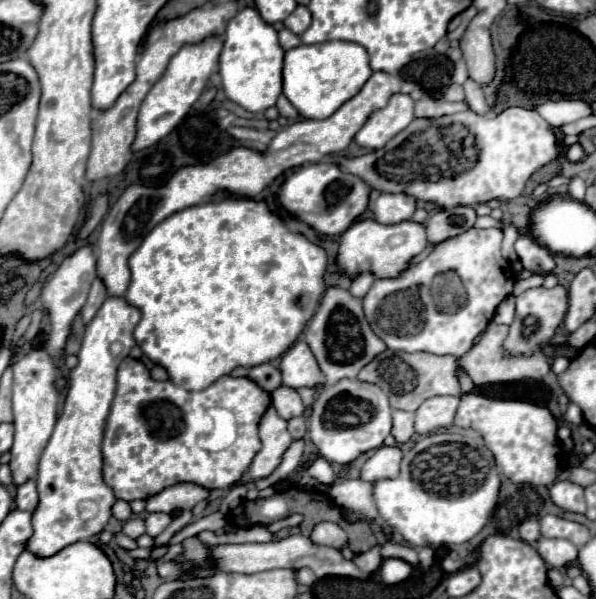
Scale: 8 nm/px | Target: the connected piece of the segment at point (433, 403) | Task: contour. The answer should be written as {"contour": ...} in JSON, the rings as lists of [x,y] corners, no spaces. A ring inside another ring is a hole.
{"contour":[[[432,397],[426,399],[416,411],[416,433],[428,435],[436,429],[452,425],[458,409],[458,397]]]}

